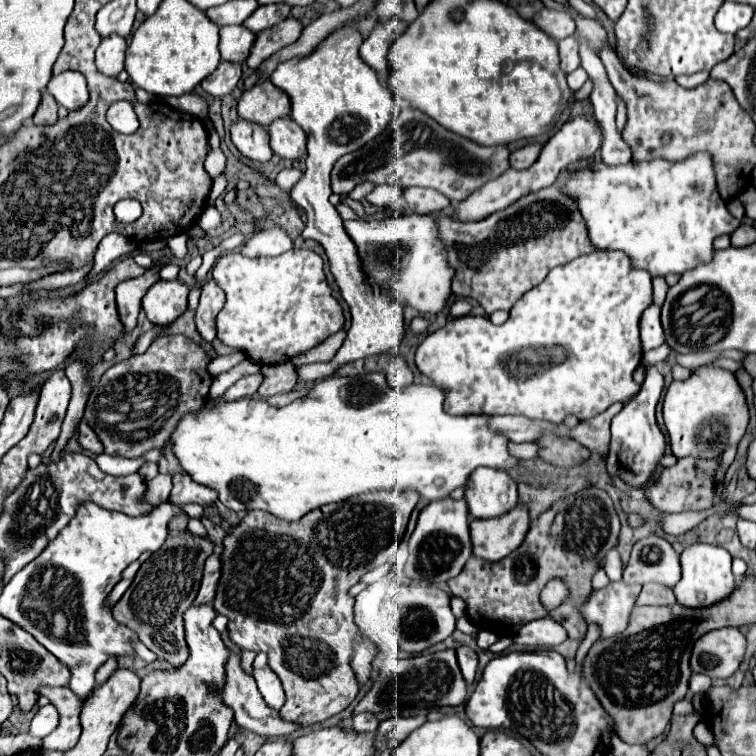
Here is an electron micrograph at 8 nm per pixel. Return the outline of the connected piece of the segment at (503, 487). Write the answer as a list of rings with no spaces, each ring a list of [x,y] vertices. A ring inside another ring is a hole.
[[[476,468],[464,490],[464,498],[474,518],[496,518],[518,504],[516,482],[502,470]]]

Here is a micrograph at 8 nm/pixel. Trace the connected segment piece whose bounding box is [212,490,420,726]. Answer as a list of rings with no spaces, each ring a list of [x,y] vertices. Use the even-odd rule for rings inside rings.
[[[382,490],[382,492],[366,492],[354,498],[348,498],[344,502],[338,504],[326,504],[322,508],[316,508],[312,512],[308,512],[306,516],[302,516],[296,522],[288,522],[288,520],[280,520],[270,512],[264,510],[250,510],[244,520],[226,536],[224,540],[224,572],[216,590],[216,598],[214,598],[214,608],[218,614],[224,614],[230,618],[228,622],[228,632],[230,632],[230,640],[240,648],[240,650],[254,650],[254,652],[268,652],[268,666],[278,674],[284,692],[286,692],[286,704],[280,710],[280,718],[284,718],[286,722],[294,722],[294,724],[304,724],[304,726],[316,726],[336,714],[340,714],[342,710],[348,708],[348,704],[356,698],[358,694],[358,684],[354,678],[354,672],[350,668],[350,658],[352,658],[352,644],[358,632],[358,626],[354,622],[354,598],[348,596],[348,588],[354,586],[356,582],[360,582],[360,578],[370,572],[374,566],[380,566],[384,562],[388,562],[388,558],[396,552],[398,542],[402,540],[404,532],[406,532],[406,524],[410,518],[410,512],[414,510],[414,506],[418,504],[420,494],[416,490]]]

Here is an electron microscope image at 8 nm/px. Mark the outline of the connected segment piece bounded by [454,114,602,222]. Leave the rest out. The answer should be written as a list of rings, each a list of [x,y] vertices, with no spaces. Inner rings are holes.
[[[590,114],[588,116],[578,116],[578,118],[570,120],[570,122],[566,122],[546,142],[546,146],[542,148],[540,158],[528,170],[514,170],[514,168],[510,168],[508,172],[504,172],[504,176],[484,184],[476,194],[468,196],[462,204],[456,206],[454,218],[456,220],[464,220],[464,222],[468,222],[468,220],[482,220],[484,216],[488,216],[488,214],[492,214],[496,210],[508,208],[512,202],[516,202],[524,194],[538,192],[540,188],[552,186],[562,170],[566,170],[568,166],[578,164],[578,160],[588,160],[590,156],[594,156],[596,150],[600,148],[600,144],[602,144],[602,132],[600,132],[600,126],[596,124],[594,116],[590,116]]]

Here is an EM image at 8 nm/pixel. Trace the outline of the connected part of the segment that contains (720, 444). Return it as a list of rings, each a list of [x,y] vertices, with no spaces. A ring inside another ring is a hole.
[[[700,366],[700,368],[692,370],[692,374],[690,374],[688,380],[672,382],[672,384],[668,386],[668,390],[666,390],[666,396],[664,396],[664,422],[666,422],[666,430],[668,430],[672,454],[674,454],[676,458],[684,458],[684,456],[694,456],[694,458],[720,458],[722,452],[724,452],[724,448],[726,448],[728,444],[738,444],[738,442],[742,440],[742,436],[744,436],[744,432],[746,432],[746,426],[748,426],[748,420],[750,420],[750,412],[748,412],[748,406],[746,406],[746,396],[744,396],[744,392],[742,392],[742,388],[740,388],[736,376],[734,376],[732,372],[720,368],[720,366]],[[712,422],[720,422],[720,424],[722,424],[722,430],[720,430],[720,432],[718,432],[718,430],[716,430],[716,432],[706,430],[706,428],[710,428],[708,424],[712,424]]]

